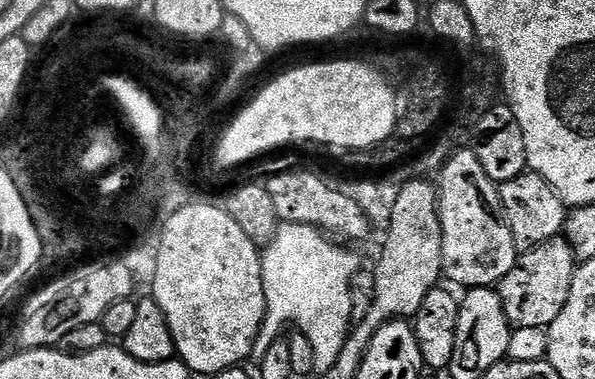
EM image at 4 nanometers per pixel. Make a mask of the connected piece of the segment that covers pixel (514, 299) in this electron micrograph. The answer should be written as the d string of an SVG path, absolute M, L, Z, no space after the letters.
M564 237L552 239L518 254L517 263L511 269L511 273L507 273L507 277L503 277L495 287L510 328L548 329L555 317L563 313L563 305L567 305L573 274L578 266L579 260Z

